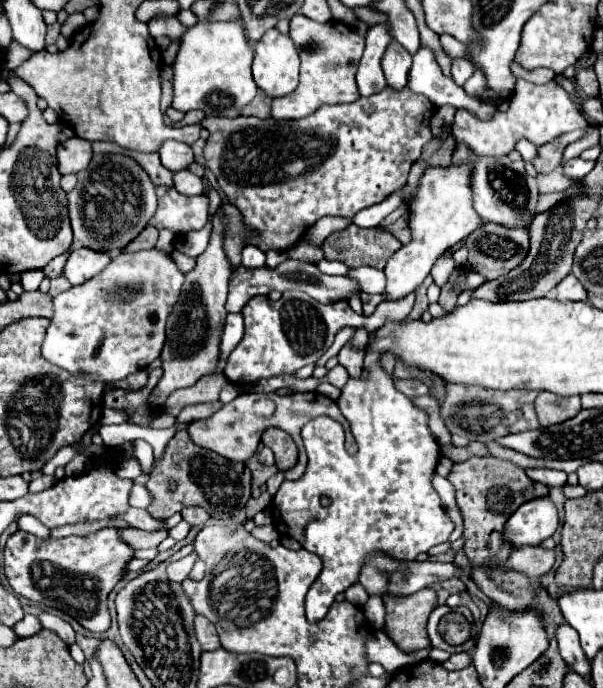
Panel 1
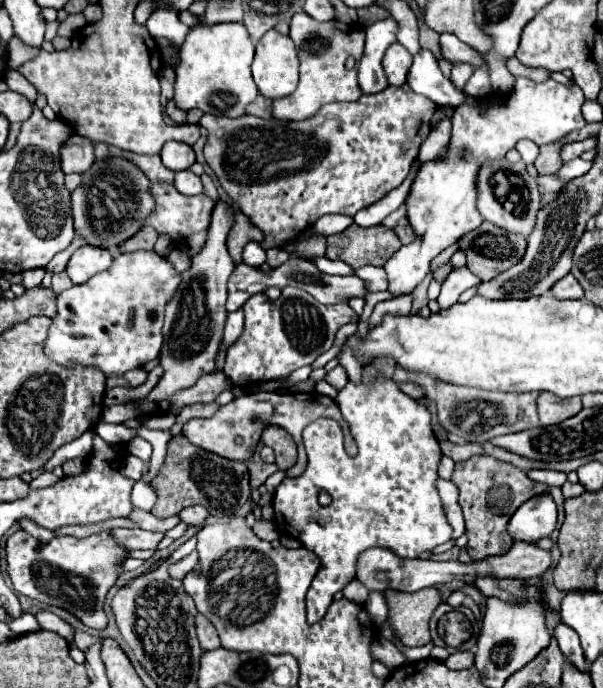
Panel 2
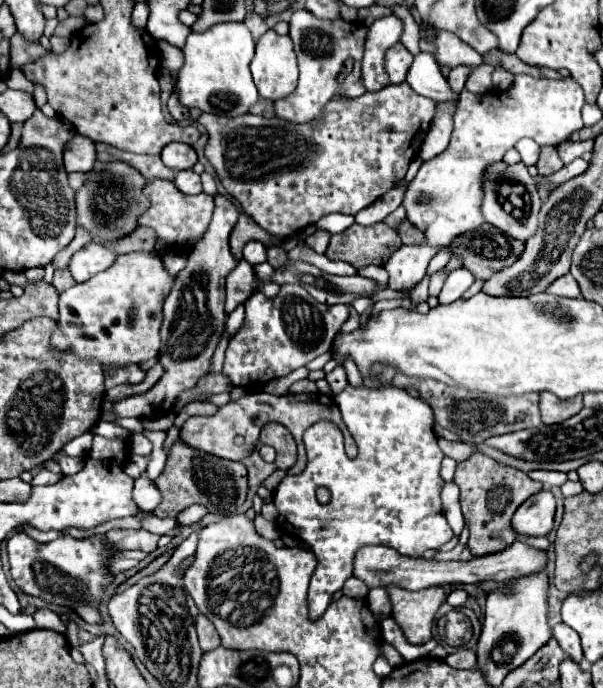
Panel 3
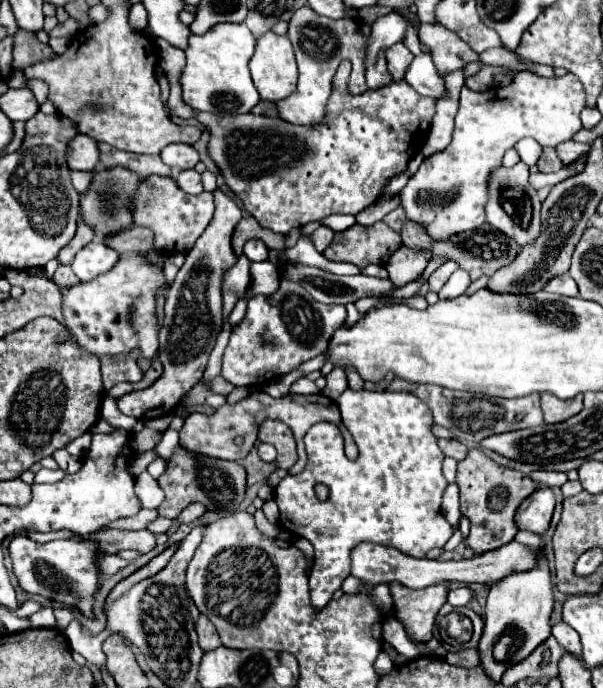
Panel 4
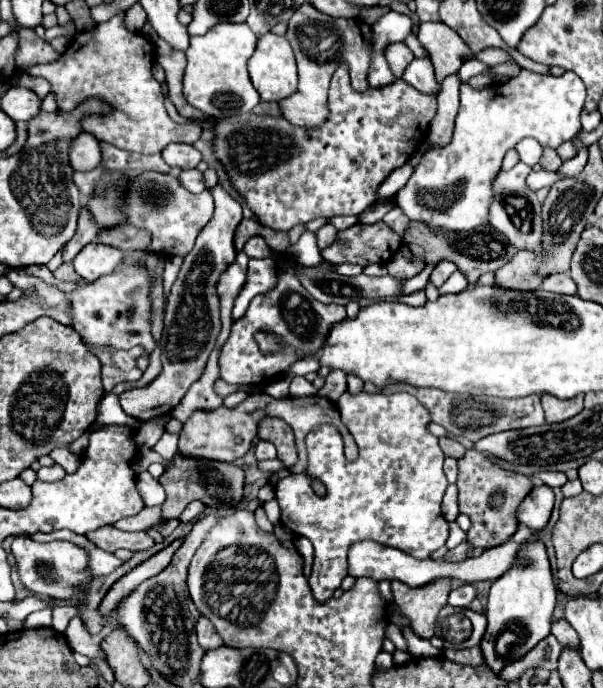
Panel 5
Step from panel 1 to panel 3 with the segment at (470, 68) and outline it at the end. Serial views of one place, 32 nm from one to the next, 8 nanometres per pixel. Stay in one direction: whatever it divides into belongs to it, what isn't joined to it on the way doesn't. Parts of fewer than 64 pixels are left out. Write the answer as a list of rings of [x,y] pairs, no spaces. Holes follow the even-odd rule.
[[[458,66],[458,68],[454,68],[450,72],[450,86],[452,86],[452,90],[456,90],[456,94],[462,92],[464,82],[466,82],[468,76],[470,76],[470,68],[468,66]]]

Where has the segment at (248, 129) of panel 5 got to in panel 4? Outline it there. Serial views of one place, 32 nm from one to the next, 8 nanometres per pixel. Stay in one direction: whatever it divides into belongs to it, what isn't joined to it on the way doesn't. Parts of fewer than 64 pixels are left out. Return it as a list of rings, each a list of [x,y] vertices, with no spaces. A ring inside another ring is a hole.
[[[342,62],[334,88],[328,98],[326,118],[316,126],[294,126],[282,118],[238,114],[218,118],[208,112],[198,112],[198,122],[212,134],[208,150],[218,164],[228,188],[244,202],[244,208],[260,222],[280,234],[288,234],[296,226],[304,226],[312,220],[322,220],[330,214],[356,216],[378,200],[384,184],[398,172],[402,172],[408,160],[422,148],[428,136],[428,126],[436,112],[436,100],[416,94],[404,80],[392,82],[378,90],[366,90],[364,94],[350,94],[348,70]]]

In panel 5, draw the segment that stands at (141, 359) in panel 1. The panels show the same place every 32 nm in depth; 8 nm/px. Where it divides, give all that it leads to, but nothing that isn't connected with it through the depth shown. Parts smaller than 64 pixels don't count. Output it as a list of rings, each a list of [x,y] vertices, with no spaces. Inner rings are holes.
[[[120,264],[112,274],[98,278],[96,282],[74,290],[68,300],[72,304],[72,320],[74,330],[82,336],[82,340],[94,346],[110,346],[120,350],[130,350],[134,346],[144,346],[150,354],[154,348],[154,338],[150,334],[150,276],[146,268]]]

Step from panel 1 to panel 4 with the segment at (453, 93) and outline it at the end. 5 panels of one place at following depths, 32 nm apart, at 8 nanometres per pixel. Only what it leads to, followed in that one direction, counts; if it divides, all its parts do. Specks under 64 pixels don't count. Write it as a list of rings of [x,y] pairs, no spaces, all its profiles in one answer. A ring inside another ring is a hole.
[[[426,52],[414,58],[414,62],[406,70],[404,80],[422,96],[440,98],[444,94],[444,80],[438,76],[432,58]]]

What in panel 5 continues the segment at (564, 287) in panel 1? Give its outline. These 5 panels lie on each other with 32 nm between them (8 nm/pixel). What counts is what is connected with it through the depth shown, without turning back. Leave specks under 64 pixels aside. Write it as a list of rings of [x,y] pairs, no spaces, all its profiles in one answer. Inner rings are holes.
[[[550,274],[548,278],[544,278],[544,282],[540,284],[544,290],[548,292],[556,292],[556,294],[576,294],[576,284],[570,278],[570,274]]]

